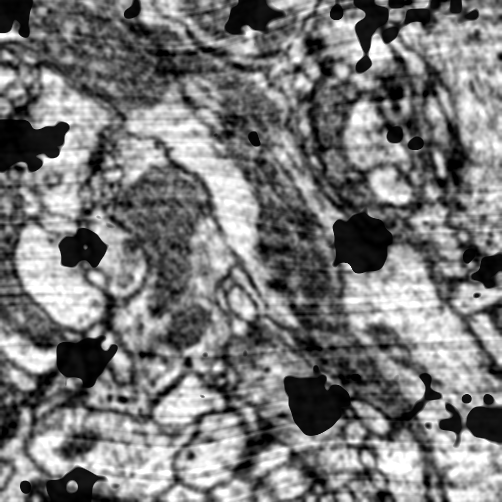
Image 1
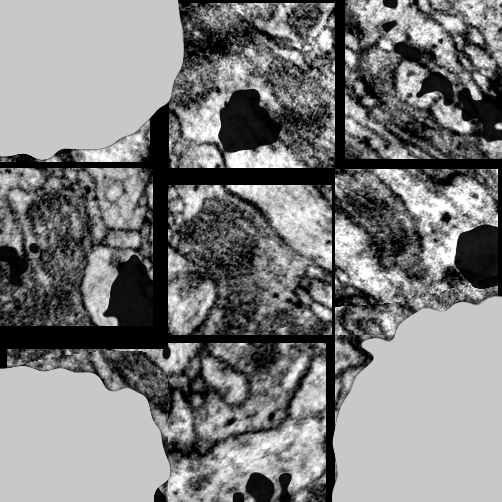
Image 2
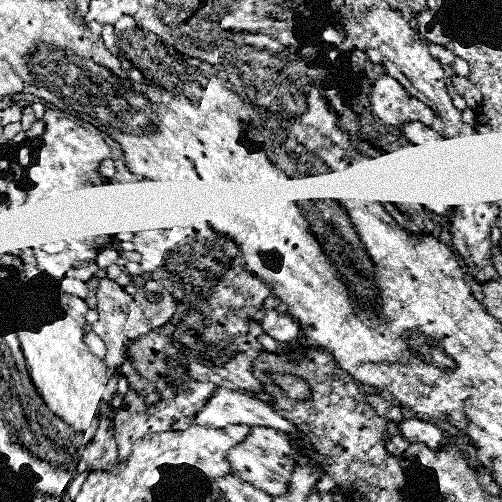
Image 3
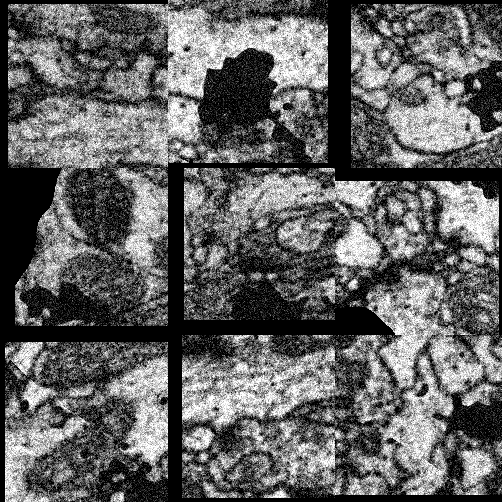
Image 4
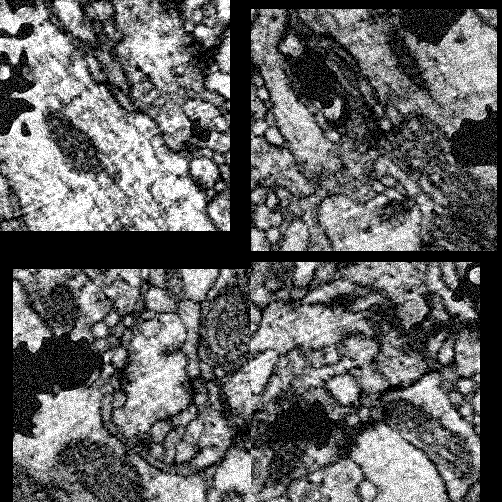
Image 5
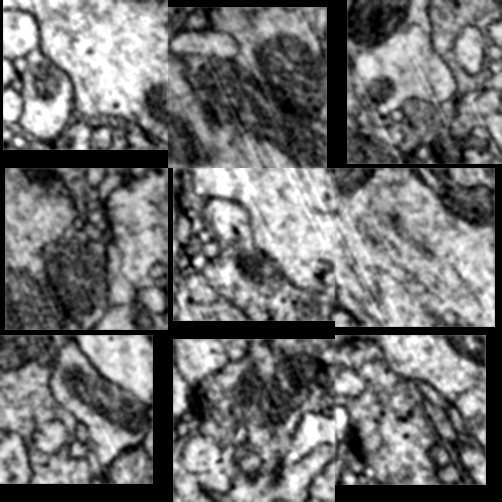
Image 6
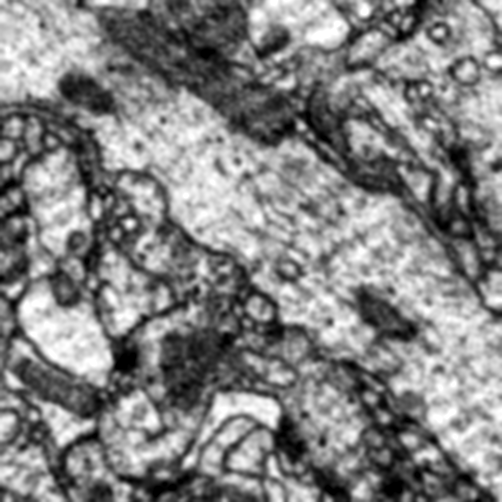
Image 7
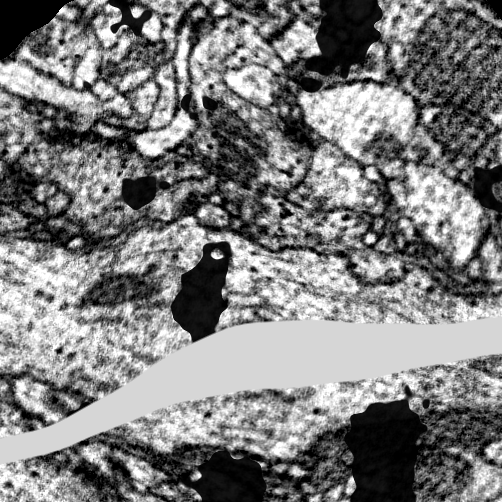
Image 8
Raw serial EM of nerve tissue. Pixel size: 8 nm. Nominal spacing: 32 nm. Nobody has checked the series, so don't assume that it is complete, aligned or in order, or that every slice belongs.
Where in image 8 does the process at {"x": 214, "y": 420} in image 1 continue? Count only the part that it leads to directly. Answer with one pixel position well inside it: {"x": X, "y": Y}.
{"x": 143, "y": 98}

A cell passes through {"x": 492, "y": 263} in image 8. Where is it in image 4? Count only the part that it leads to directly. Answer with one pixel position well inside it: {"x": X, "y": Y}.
{"x": 412, "y": 201}

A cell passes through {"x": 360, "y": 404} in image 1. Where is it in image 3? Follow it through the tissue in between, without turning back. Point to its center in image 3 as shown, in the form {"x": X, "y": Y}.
{"x": 418, "y": 432}

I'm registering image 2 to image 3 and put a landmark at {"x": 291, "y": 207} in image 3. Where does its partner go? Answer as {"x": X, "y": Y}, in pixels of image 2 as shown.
{"x": 320, "y": 195}

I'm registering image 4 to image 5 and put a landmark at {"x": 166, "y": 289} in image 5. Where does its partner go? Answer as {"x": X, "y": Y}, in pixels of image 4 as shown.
{"x": 410, "y": 86}

